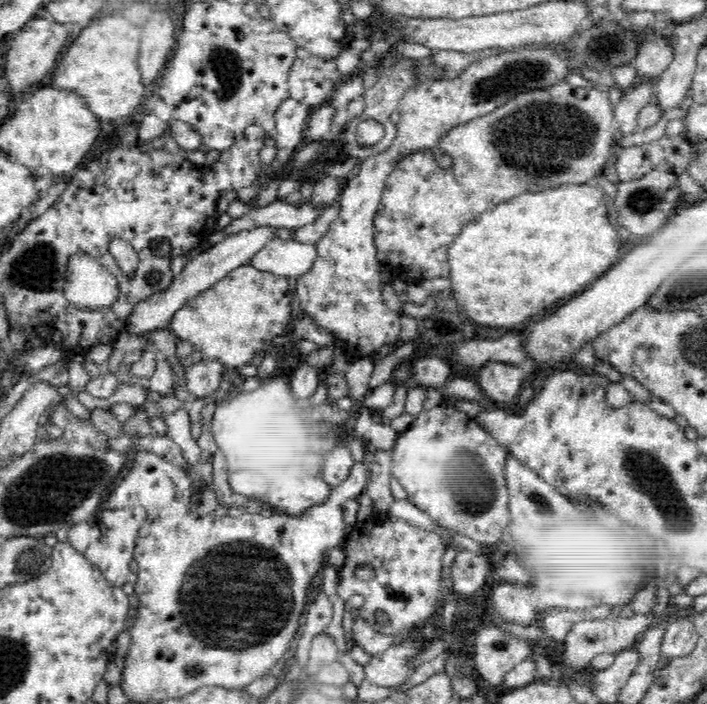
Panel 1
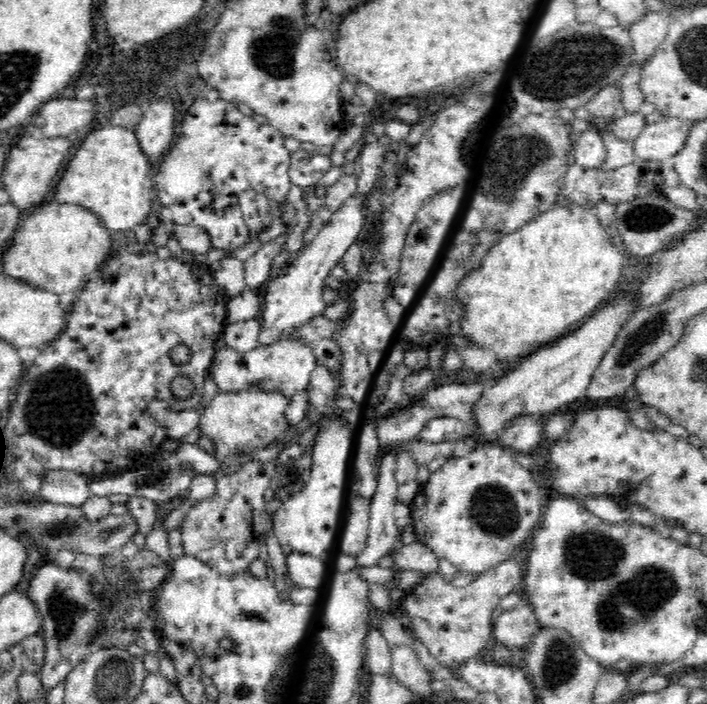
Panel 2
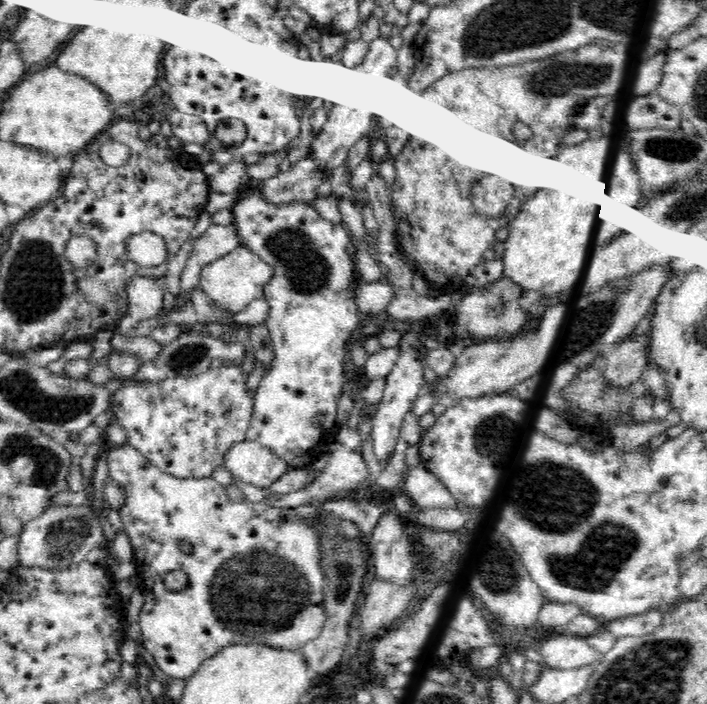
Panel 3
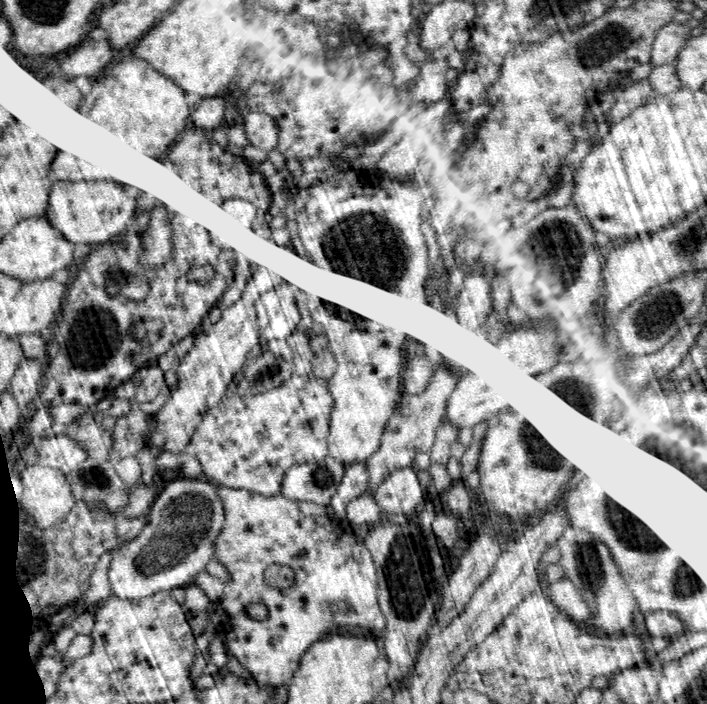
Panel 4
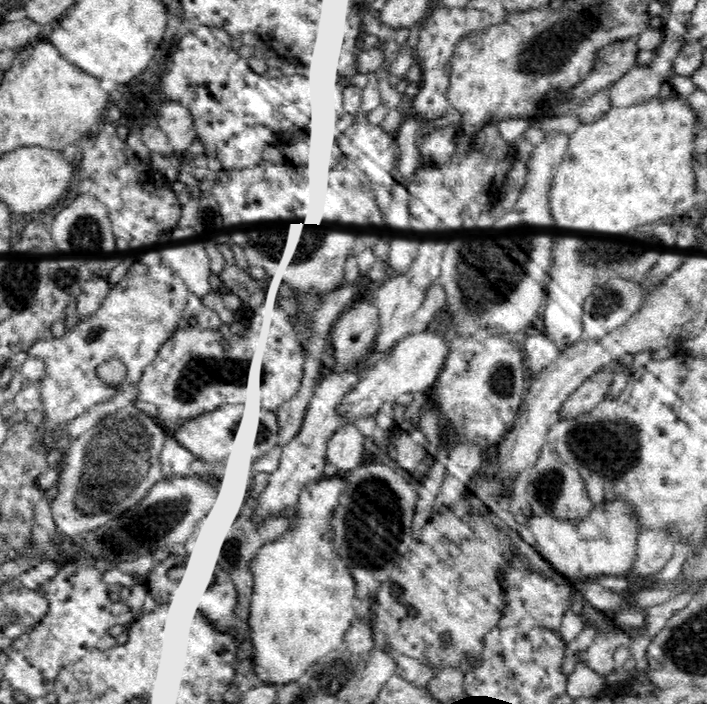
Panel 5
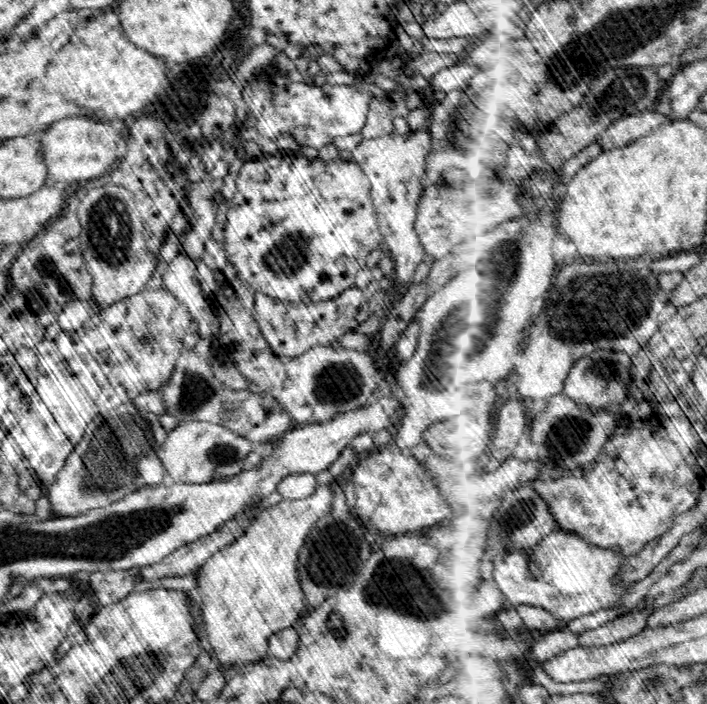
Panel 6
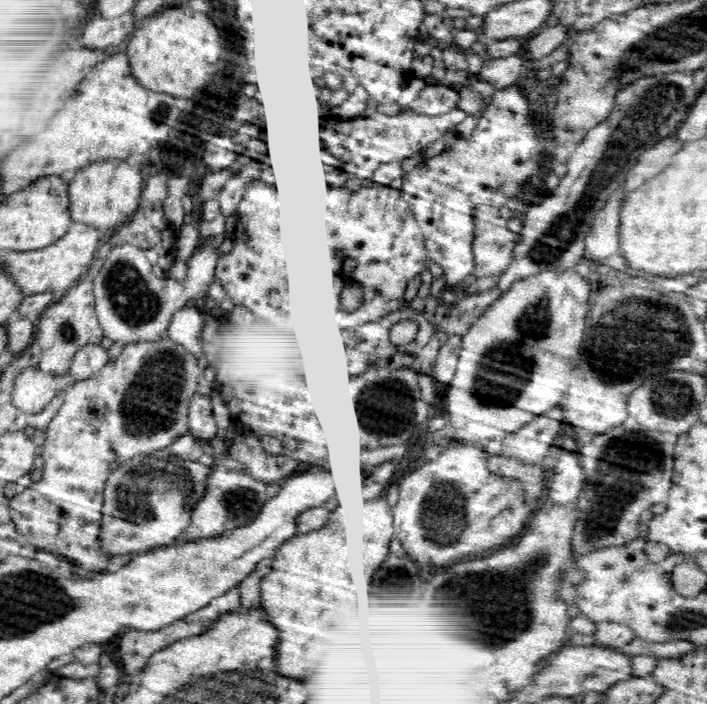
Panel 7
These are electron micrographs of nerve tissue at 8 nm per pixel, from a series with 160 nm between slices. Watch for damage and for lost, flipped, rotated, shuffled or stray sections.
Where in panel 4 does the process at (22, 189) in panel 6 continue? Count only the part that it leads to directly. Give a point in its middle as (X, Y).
(33, 252)

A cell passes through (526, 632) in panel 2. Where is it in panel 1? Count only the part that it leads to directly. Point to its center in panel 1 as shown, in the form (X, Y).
(470, 572)

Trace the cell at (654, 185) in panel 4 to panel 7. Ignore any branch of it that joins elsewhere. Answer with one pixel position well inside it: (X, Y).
(704, 211)

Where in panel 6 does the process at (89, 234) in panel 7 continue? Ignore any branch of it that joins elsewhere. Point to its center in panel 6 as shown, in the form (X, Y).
(4, 223)

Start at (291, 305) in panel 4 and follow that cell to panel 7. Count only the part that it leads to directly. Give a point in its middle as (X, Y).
(187, 326)

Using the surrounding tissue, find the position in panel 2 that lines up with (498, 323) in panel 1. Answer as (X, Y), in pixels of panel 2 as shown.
(493, 368)

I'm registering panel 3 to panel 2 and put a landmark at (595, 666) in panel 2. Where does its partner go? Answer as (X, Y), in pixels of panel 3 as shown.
(525, 599)

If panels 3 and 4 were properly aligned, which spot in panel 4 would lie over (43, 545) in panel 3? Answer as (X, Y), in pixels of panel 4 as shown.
(114, 584)

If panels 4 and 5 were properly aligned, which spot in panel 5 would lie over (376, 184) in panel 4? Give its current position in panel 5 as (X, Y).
(282, 187)

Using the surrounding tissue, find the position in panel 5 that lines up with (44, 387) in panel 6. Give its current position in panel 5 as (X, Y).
(49, 388)

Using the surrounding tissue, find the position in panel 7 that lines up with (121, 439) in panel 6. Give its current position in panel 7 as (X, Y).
(132, 490)

